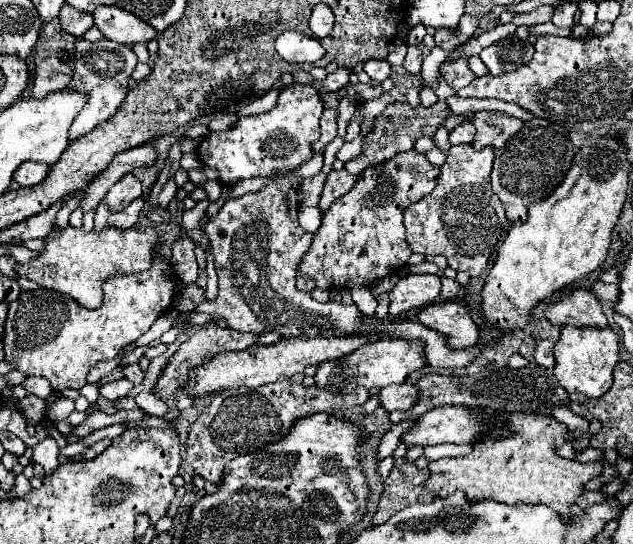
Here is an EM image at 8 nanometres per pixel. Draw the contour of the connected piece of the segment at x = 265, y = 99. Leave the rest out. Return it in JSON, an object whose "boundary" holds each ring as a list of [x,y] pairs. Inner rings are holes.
{"boundary":[[[271,89],[269,93],[263,93],[255,101],[251,101],[247,105],[240,105],[237,109],[237,115],[241,118],[249,115],[259,115],[259,113],[267,113],[271,109],[271,105],[275,105],[277,97],[279,97],[279,89]]]}

